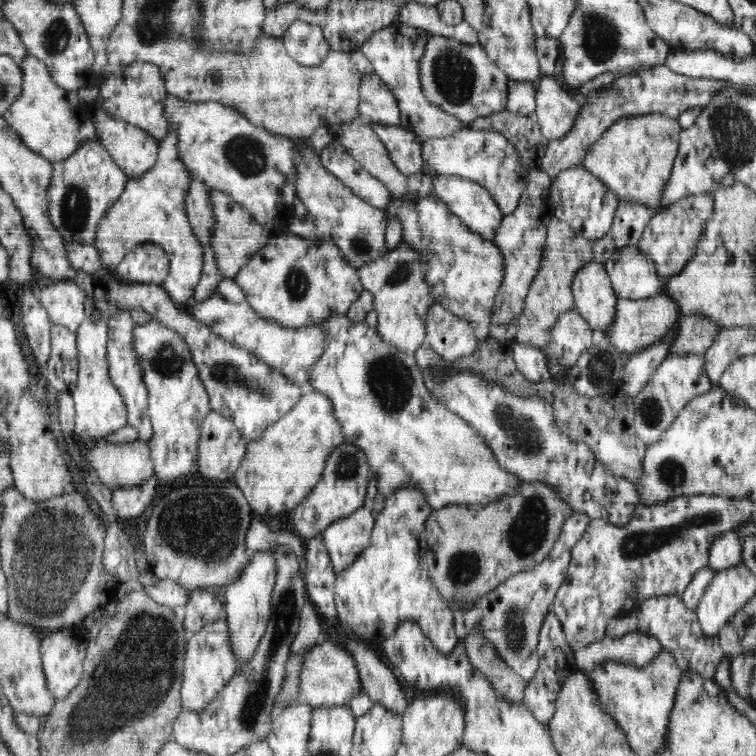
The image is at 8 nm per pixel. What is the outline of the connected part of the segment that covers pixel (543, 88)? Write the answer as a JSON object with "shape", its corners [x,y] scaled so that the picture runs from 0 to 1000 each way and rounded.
{"shape":[[[716,99],[706,107],[710,140],[708,156],[726,188],[747,183],[761,167],[771,143],[770,127],[754,126],[729,101]]]}

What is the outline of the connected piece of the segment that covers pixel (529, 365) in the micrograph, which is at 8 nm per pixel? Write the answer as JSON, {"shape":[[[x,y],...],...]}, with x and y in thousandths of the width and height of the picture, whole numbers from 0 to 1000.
{"shape":[[[681,448],[676,451],[676,460],[683,485],[697,504],[709,507],[730,501],[724,474],[716,462],[690,455]]]}

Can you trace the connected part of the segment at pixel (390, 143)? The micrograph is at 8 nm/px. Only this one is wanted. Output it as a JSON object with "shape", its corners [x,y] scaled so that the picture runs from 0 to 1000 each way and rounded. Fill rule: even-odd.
{"shape":[[[489,164],[493,175],[513,197],[517,212],[537,235],[560,222],[558,190],[556,184],[532,167]]]}

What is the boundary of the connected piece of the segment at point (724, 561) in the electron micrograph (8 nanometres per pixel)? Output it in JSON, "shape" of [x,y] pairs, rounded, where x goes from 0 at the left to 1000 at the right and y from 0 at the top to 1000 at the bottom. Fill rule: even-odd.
{"shape":[[[971,701],[950,709],[939,722],[937,750],[946,755],[981,746],[981,716]]]}

